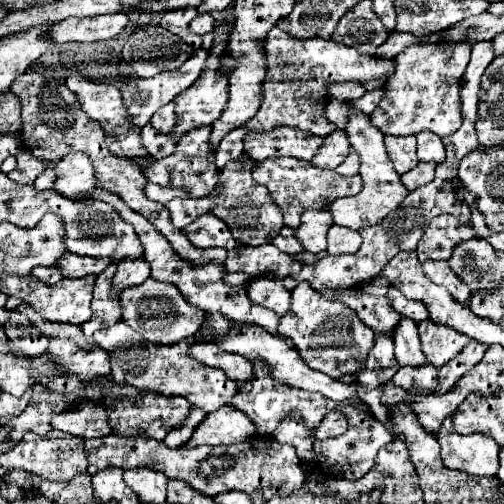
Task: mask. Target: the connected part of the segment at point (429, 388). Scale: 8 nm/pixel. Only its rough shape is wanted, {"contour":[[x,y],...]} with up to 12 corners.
{"contour":[[433,365],[401,367],[391,379],[405,391],[439,389]]}

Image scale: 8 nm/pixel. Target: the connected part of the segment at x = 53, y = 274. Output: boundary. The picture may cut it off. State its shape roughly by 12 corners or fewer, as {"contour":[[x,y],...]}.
{"contour":[[37,267],[31,275],[45,285],[63,279],[57,267]]}

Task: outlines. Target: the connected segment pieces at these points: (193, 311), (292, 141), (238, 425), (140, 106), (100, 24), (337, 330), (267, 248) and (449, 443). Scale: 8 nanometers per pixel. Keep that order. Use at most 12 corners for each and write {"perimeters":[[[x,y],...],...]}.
{"perimeters":[[[153,281],[119,297],[123,321],[149,343],[195,337],[205,311]],[[295,127],[249,131],[245,151],[255,161],[311,161],[321,137]],[[223,405],[197,425],[187,447],[235,445],[255,433],[237,409]],[[209,51],[151,79],[129,77],[119,89],[141,129],[163,105],[195,83]],[[123,13],[69,17],[47,37],[53,43],[105,41],[117,37]],[[305,281],[279,321],[303,361],[329,377],[365,367],[357,313]],[[275,245],[239,247],[224,267],[251,279],[283,279],[301,263]],[[451,417],[433,433],[447,469],[495,475],[499,445],[487,435],[459,435]]]}

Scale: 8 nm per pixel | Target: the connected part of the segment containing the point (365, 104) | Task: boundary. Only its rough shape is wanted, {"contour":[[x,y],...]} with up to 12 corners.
{"contour":[[383,89],[367,91],[353,105],[371,115],[383,97]]}

